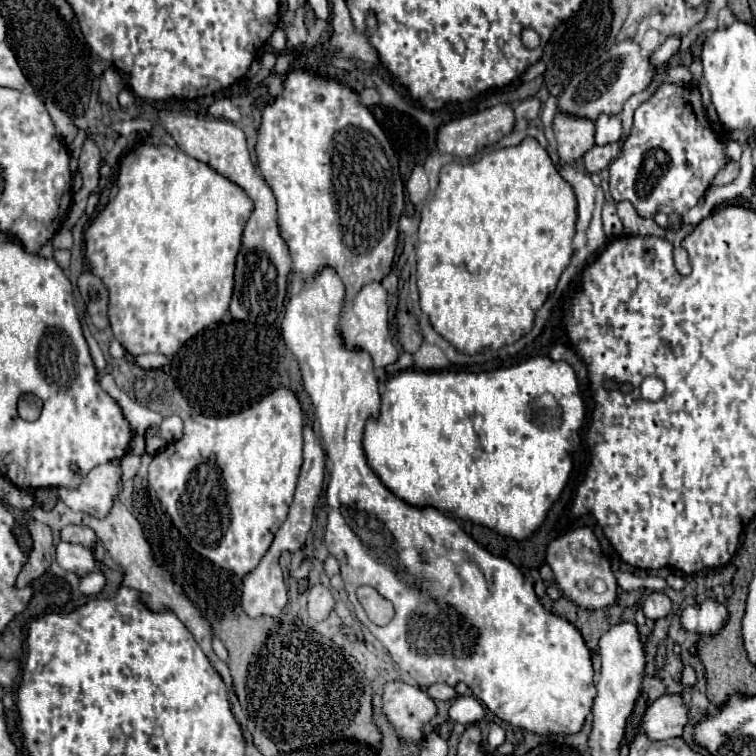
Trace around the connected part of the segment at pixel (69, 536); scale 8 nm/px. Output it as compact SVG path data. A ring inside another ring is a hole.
M68 525L62 529L62 541L68 541L68 543L78 543L78 545L84 545L86 549L94 551L96 547L96 535L90 527L84 527L84 525Z

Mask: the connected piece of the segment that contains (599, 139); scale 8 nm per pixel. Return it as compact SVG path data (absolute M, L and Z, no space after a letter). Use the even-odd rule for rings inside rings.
M602 113L596 119L596 145L606 145L618 141L622 135L622 123L618 115Z

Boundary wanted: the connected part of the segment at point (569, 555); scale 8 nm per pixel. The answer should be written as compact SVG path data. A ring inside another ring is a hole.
M588 527L570 529L562 537L554 539L546 549L546 563L552 567L554 579L556 579L556 585L560 587L560 591L568 599L578 603L580 607L584 607L584 609L604 609L604 607L610 607L616 601L616 579L610 571L608 557L604 557L594 533ZM594 579L604 579L604 583L608 587L604 595L596 595L592 591Z

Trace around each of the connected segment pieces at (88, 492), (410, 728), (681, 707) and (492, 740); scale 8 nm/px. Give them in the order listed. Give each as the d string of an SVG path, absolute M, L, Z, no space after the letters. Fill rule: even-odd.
M112 463L96 465L88 473L80 473L80 485L76 489L58 487L58 497L74 511L106 517L114 497L120 493L120 469Z
M388 683L384 687L384 715L394 725L404 743L422 739L422 727L436 715L436 705L428 693L408 683Z
M664 695L656 699L644 713L640 731L650 737L650 741L664 741L670 737L680 737L686 723L686 705L680 695Z
M492 723L490 725L490 735L488 735L488 743L490 743L490 747L494 747L494 749L498 749L502 743L504 743L504 729L500 727L500 725L496 725L496 723Z

